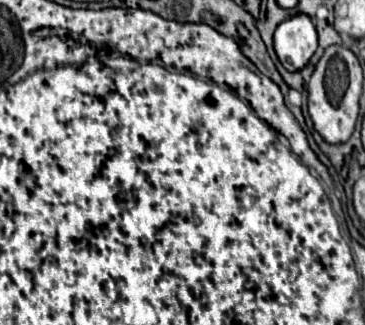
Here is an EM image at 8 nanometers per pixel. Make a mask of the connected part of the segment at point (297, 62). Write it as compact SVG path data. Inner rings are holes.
M293 16L275 30L275 52L285 70L303 70L317 50L317 30L309 16Z

